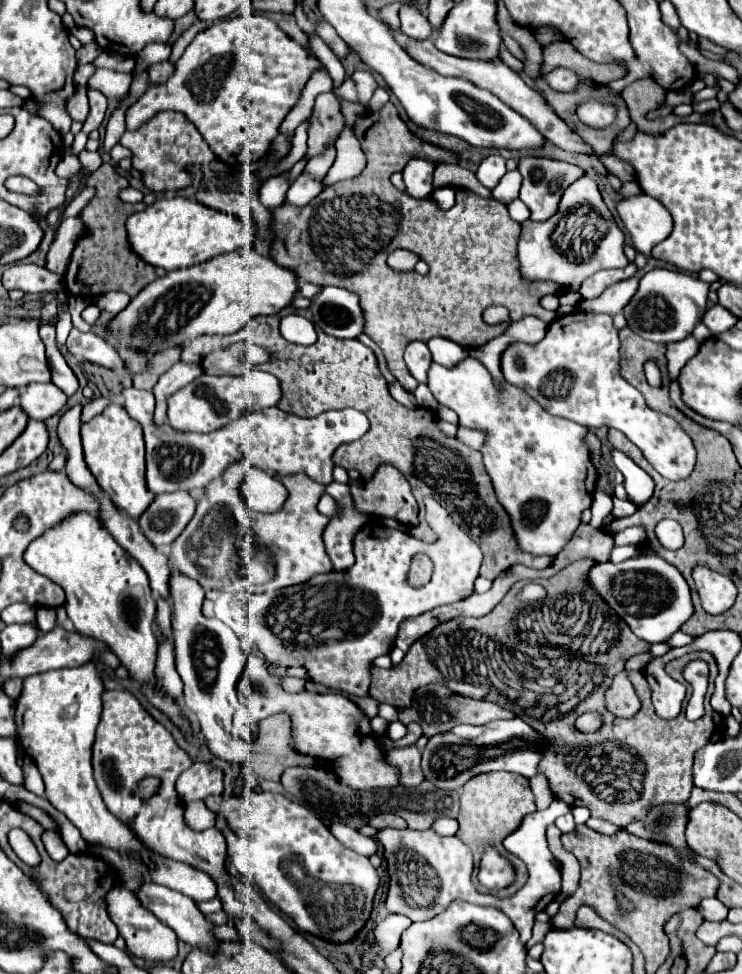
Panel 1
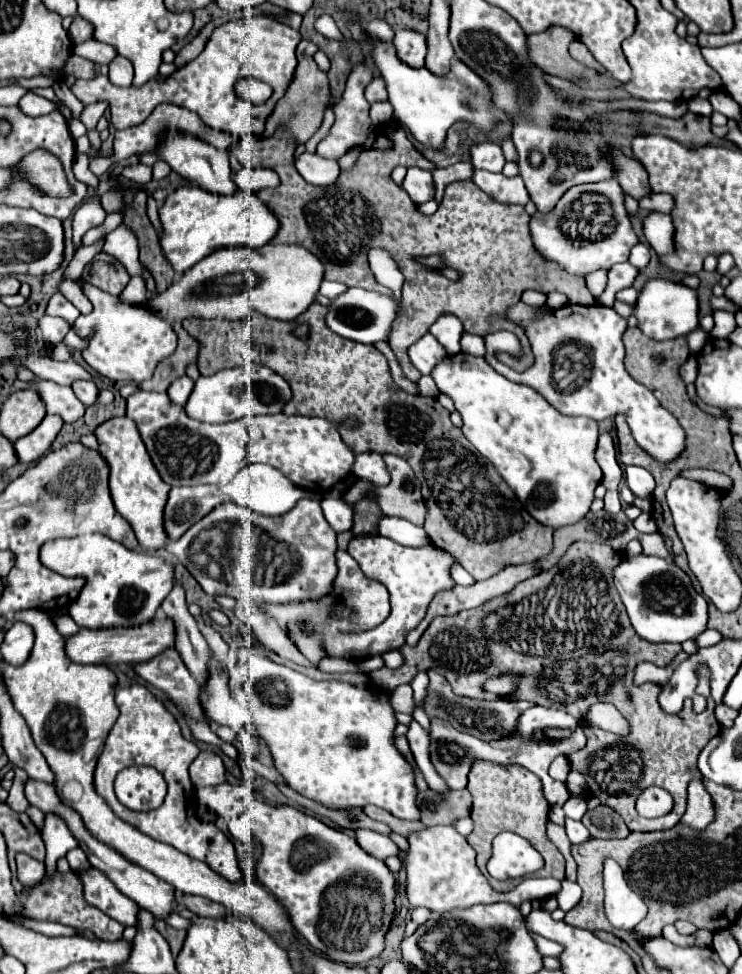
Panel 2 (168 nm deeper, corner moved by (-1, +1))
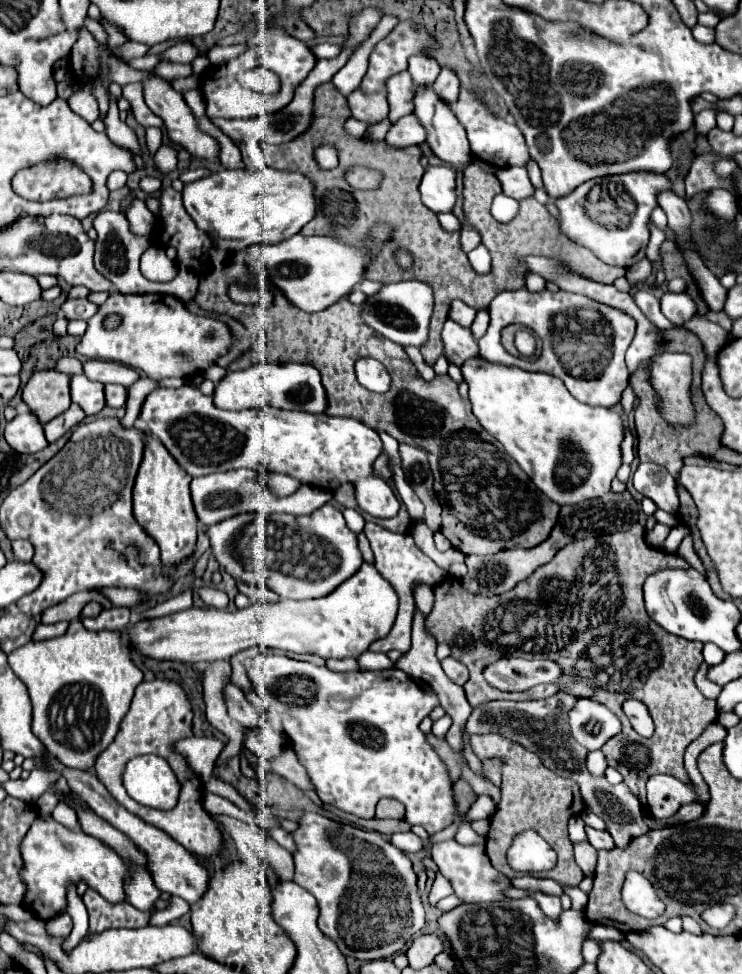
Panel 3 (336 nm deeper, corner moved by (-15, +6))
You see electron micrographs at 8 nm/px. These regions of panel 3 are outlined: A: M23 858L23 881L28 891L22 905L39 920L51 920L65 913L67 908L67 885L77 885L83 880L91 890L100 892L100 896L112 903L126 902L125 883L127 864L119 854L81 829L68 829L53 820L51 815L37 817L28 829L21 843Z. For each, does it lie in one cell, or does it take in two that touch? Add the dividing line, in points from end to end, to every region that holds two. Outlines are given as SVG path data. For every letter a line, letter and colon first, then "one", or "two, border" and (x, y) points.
A: one

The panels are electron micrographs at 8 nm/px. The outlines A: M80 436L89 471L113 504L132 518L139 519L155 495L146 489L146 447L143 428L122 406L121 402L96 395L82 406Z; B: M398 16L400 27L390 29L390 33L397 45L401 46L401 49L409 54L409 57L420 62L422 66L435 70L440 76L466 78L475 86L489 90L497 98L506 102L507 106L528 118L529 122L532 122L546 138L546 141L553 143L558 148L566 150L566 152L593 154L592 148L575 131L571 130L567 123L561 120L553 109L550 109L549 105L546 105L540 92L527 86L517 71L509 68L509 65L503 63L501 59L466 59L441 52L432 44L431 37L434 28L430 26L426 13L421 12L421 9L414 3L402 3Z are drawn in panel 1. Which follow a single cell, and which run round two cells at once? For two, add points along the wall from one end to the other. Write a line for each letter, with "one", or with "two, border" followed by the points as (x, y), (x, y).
A: two, border (111, 402), (90, 420), (80, 425)
B: two, border (398, 28), (417, 39), (430, 38)

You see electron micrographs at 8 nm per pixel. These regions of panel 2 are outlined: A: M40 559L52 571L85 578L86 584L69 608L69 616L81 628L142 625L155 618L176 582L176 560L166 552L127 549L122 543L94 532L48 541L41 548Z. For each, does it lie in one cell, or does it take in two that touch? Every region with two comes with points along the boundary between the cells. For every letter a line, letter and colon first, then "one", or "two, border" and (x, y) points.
A: one

